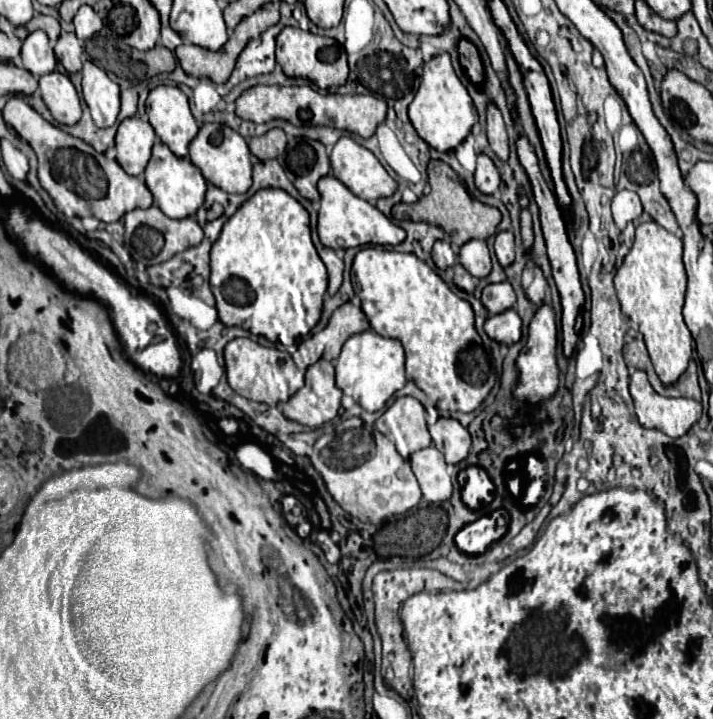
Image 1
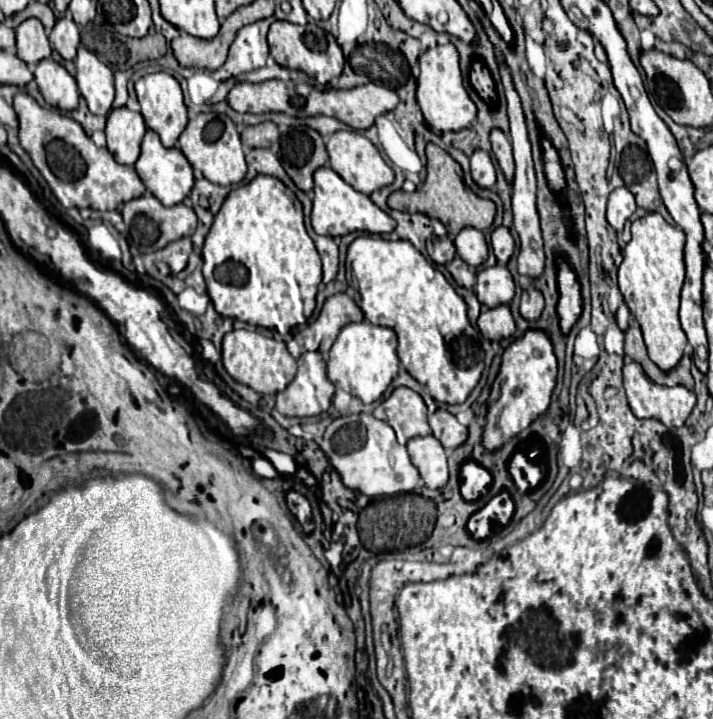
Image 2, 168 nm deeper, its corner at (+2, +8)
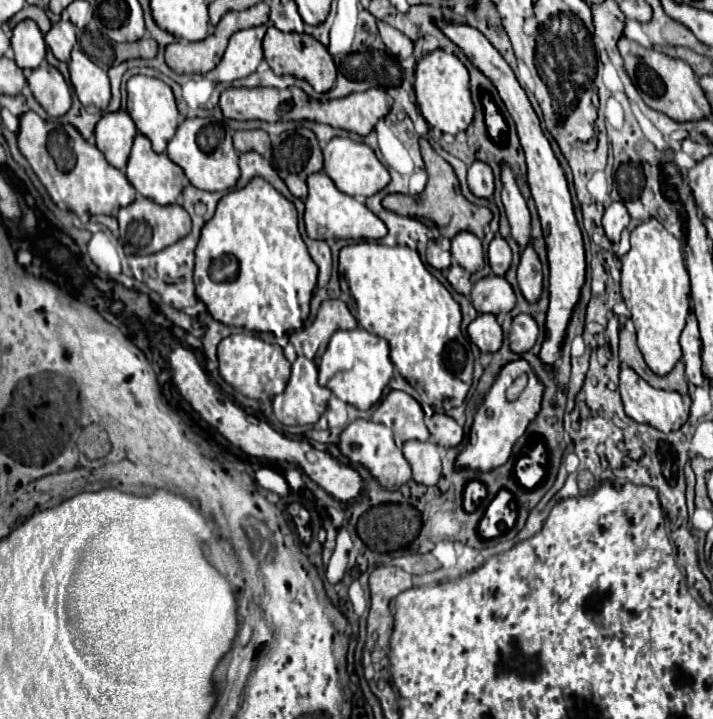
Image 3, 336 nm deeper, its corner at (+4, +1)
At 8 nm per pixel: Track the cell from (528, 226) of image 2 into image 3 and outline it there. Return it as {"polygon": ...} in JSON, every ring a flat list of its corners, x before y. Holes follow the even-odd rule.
{"polygon":[[532,244,522,250,522,260,518,266,518,286,528,302,538,302,542,294,542,266]]}

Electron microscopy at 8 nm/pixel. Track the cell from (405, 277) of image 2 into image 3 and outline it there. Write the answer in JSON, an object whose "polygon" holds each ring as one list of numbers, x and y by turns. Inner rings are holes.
{"polygon":[[359,241,340,250,338,274,341,288,349,289,356,302,356,320,370,334,382,336,390,344,390,360,398,372,412,384,422,386,430,404,438,410,452,410,460,406,472,386,474,356,470,340,460,330,460,306,452,294,428,272,418,252,408,246,387,246,378,241]]}

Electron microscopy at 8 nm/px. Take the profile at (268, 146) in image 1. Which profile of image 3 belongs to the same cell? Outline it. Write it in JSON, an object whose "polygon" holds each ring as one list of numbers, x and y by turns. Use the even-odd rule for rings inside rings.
{"polygon":[[238,130,234,132,234,148,236,152,270,152,270,136,264,130]]}

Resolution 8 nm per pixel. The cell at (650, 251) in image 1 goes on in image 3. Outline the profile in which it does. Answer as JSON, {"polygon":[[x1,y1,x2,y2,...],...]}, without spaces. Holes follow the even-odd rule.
{"polygon":[[650,218,630,232,630,244,632,244,630,252,622,256,622,282,620,282,622,298,624,298,624,302,630,310,630,318,636,326,638,348,640,348,648,368,654,374,664,376,682,358,678,338,680,338,680,332,686,324,688,312,690,312,690,284,688,284,688,272,686,272,686,266,684,266,682,242,678,238,674,238,656,218]]}

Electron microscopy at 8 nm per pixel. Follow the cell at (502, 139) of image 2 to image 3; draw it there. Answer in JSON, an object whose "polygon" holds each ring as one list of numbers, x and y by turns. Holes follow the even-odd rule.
{"polygon":[[502,166,502,202,506,208,506,216,510,222,512,238,518,242,520,248,526,248,530,244,530,210,526,206,526,200,522,198,514,174,508,166]]}

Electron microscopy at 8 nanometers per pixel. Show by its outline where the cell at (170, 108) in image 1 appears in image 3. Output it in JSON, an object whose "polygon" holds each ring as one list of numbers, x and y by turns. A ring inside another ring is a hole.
{"polygon":[[132,76,126,84,126,96,128,96,126,108,136,128,152,142,154,152,164,152,168,140,174,136,176,126,178,126,178,110,176,110,176,102,174,102,174,94,170,86,158,78]]}

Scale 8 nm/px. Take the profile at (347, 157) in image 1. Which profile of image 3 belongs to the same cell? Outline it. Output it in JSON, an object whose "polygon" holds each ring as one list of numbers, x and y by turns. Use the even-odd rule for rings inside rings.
{"polygon":[[332,138,324,148,324,172,332,178,336,188,348,196,372,196,390,182,388,170,380,164,376,154,362,142,350,138]]}

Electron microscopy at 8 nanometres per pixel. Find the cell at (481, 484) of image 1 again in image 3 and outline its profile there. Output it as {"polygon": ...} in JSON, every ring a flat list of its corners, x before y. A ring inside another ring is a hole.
{"polygon":[[477,480,468,482,462,495,462,506,464,510,467,512,474,511,486,495,487,489,484,484]]}

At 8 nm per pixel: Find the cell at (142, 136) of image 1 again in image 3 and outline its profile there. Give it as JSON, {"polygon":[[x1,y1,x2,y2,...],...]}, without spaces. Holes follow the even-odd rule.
{"polygon":[[118,110,104,114,94,130,96,146,104,154,104,158,118,170,124,170,128,162,128,154,132,148,132,140,136,136,136,126,126,111]]}

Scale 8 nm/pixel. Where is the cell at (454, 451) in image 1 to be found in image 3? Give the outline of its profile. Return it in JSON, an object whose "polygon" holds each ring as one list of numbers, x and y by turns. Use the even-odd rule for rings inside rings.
{"polygon":[[434,414,426,424,430,430,430,440,434,444,442,448,454,448,462,442,462,426,458,426,454,418,446,414]]}

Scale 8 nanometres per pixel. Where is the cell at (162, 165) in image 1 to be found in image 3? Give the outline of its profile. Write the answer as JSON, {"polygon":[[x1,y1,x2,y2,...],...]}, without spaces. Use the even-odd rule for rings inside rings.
{"polygon":[[138,132,126,164,126,178,138,194,158,204,174,204,182,192,184,172,168,154,156,154,150,140]]}

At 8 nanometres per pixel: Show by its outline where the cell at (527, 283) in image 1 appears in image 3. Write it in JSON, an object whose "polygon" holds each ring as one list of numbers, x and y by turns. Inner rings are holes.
{"polygon":[[528,314,516,316,512,322,512,330,510,330,510,350,514,354,528,352,534,346,536,336,538,336,538,326,534,318]]}

